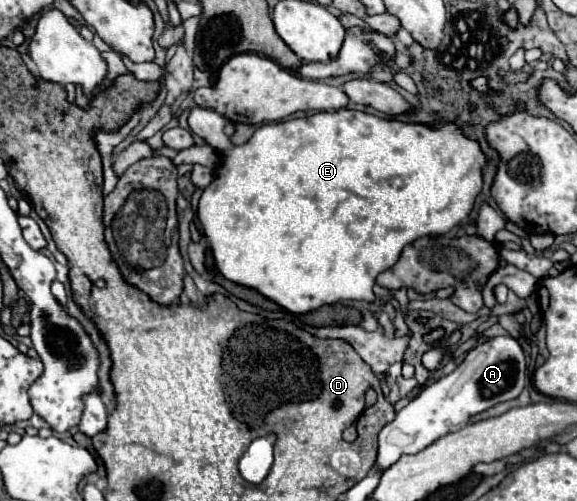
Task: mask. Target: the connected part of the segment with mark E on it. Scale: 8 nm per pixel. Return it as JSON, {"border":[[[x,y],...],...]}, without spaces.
{"border":[[[191,108],[189,112],[189,128],[193,134],[201,136],[217,154],[221,156],[219,166],[215,168],[215,178],[213,182],[203,190],[199,206],[197,206],[197,218],[203,226],[203,238],[207,242],[207,248],[211,250],[217,270],[231,282],[247,286],[269,298],[271,302],[279,304],[291,314],[303,316],[309,314],[323,304],[337,304],[341,300],[365,300],[365,302],[381,302],[373,294],[373,284],[375,278],[383,272],[389,270],[397,260],[401,250],[415,242],[415,238],[421,236],[431,236],[431,234],[447,234],[451,228],[455,228],[459,222],[463,222],[475,202],[475,196],[481,192],[483,186],[483,176],[481,176],[481,166],[485,164],[485,156],[479,150],[479,144],[475,140],[465,138],[455,124],[441,124],[441,126],[423,126],[423,124],[403,124],[395,120],[383,120],[359,110],[333,110],[333,112],[319,112],[307,118],[293,118],[293,120],[283,120],[283,122],[273,122],[273,124],[263,124],[259,126],[253,136],[245,144],[231,144],[229,136],[224,132],[227,119],[221,114],[209,108]]]}

